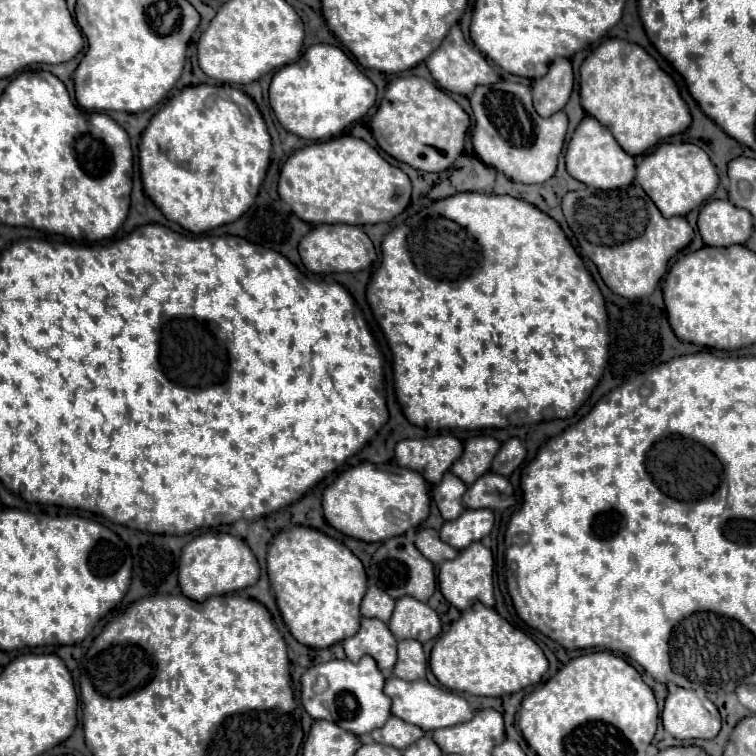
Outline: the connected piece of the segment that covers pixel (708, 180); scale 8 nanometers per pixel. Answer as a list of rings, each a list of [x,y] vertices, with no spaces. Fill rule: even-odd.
[[[662,143],[650,155],[638,159],[636,183],[648,191],[648,197],[660,207],[662,215],[686,215],[700,207],[718,187],[716,167],[704,149],[692,143]]]

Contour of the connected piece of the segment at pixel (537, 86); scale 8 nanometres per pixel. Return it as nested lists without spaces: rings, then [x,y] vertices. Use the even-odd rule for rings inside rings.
[[[564,57],[556,59],[548,73],[532,81],[534,109],[540,117],[550,117],[552,113],[564,109],[574,87],[572,63]]]

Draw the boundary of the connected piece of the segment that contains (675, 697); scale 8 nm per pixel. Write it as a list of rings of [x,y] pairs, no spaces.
[[[676,687],[666,697],[662,725],[680,741],[714,739],[720,731],[720,713],[708,697],[698,693],[698,689]]]

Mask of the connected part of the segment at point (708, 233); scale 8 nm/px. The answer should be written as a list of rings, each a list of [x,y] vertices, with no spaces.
[[[724,199],[708,201],[698,215],[698,231],[706,245],[728,247],[734,243],[746,243],[752,235],[752,215]]]

